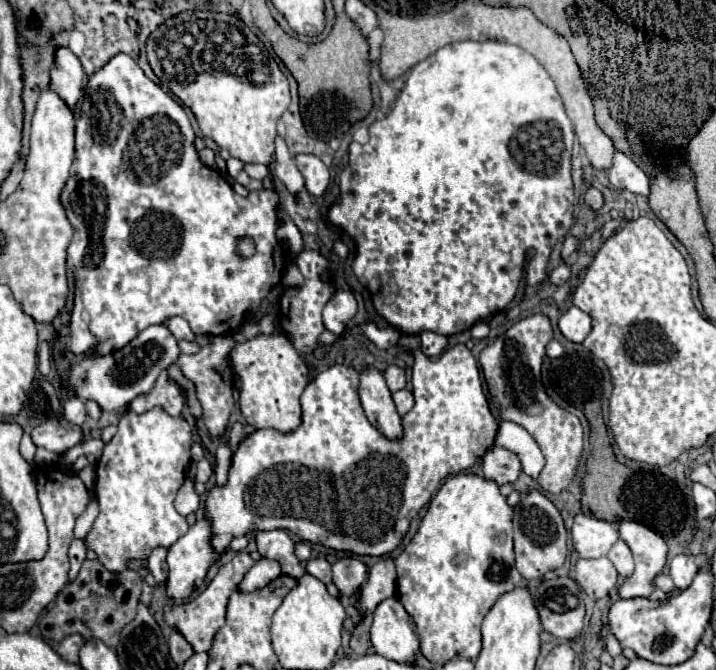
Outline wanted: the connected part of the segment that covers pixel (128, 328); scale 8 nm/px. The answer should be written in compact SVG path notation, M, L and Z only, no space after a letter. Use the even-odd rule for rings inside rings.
M118 53L114 55L102 69L98 69L90 79L84 89L84 99L80 103L80 115L75 124L75 157L70 171L70 179L66 181L62 193L60 193L60 203L66 209L68 221L74 227L74 237L68 247L68 269L74 273L74 285L76 285L76 297L74 297L74 311L72 311L72 321L70 321L70 349L74 355L84 353L90 347L96 347L96 353L108 353L124 347L130 343L142 329L154 323L162 323L174 315L180 315L188 321L192 327L194 335L234 335L242 325L244 317L258 309L262 299L272 291L274 285L280 283L282 279L282 269L284 269L284 259L276 255L276 223L278 223L278 193L274 189L258 189L250 191L248 197L236 195L236 191L230 187L226 179L220 177L220 173L212 167L202 165L198 151L194 147L194 129L184 113L182 105L176 103L168 93L164 93L154 81L150 81L144 71L138 67L138 63L126 55ZM250 237L254 241L254 255L252 257L242 257L238 255L236 247L238 241Z

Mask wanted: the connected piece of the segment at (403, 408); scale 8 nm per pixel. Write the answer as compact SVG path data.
M406 389L396 391L396 393L392 395L392 399L394 399L396 409L398 409L398 413L400 413L402 417L404 417L412 407L414 407L414 395L412 395L410 391L406 391Z

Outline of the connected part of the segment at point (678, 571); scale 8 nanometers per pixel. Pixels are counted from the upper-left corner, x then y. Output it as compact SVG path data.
M676 555L670 563L670 575L678 589L688 589L696 571L698 571L698 565L688 555Z

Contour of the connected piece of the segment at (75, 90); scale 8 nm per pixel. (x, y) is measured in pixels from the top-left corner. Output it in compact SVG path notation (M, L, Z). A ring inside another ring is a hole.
M58 47L54 53L50 77L52 77L52 87L56 87L56 93L70 107L74 107L76 101L80 99L82 75L84 73L82 73L80 59L68 47Z

